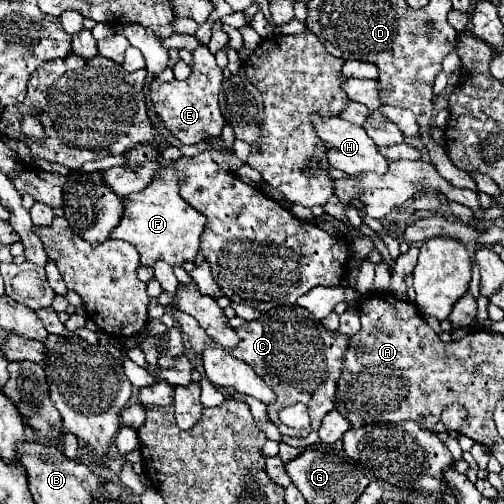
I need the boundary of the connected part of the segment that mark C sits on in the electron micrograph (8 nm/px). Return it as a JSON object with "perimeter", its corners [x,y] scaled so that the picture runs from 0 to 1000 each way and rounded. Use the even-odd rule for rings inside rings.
{"perimeter":[[[591,607],[540,611],[536,619],[524,619],[512,635],[476,647],[468,663],[476,667],[476,679],[472,687],[464,687],[460,706],[496,722],[548,782],[548,798],[532,802],[528,810],[532,829],[556,849],[563,865],[607,869],[611,857],[631,853],[643,825],[667,810],[667,766],[679,746],[683,702],[694,690],[694,667],[643,651],[635,635],[623,635],[623,627],[607,619],[607,611]],[[587,798],[611,806],[619,837],[607,853],[560,845],[560,837],[552,833],[552,817]]]}

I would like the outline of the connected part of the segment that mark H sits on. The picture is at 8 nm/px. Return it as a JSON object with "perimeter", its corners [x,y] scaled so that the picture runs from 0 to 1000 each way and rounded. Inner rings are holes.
{"perimeter":[[[619,230],[623,254],[635,270],[635,278],[647,286],[651,294],[651,317],[667,337],[687,341],[690,349],[718,349],[718,341],[766,341],[770,333],[770,317],[750,302],[746,286],[734,278],[734,270],[726,266],[726,258],[718,250],[702,250],[679,234],[651,234],[639,238],[631,230]]]}

